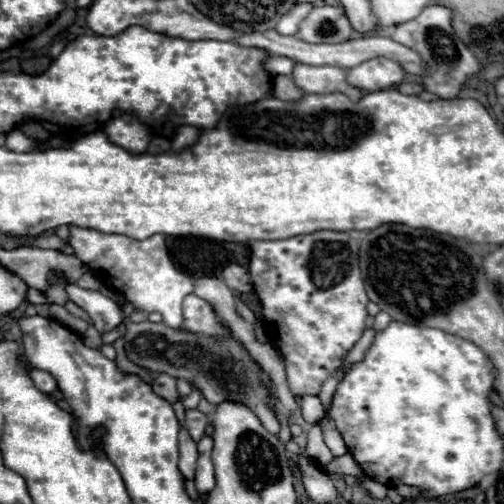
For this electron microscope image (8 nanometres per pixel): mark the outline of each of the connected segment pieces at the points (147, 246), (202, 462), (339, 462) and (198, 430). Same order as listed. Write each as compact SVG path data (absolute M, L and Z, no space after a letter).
M71 225L69 245L87 265L87 269L91 269L95 275L107 277L109 283L135 305L135 309L143 313L157 311L163 315L163 323L167 327L185 331L181 303L189 293L193 293L193 279L173 265L163 235L151 235L145 241L137 241L127 235L107 235L95 229L81 229Z
M203 437L197 443L199 449L199 457L197 457L197 467L195 467L195 487L201 495L209 493L215 485L213 479L213 463L211 463L211 449L213 449L213 439L211 437Z
M347 453L343 457L335 457L329 465L325 465L327 473L341 473L341 475L355 475L357 479L363 477L363 469L357 465L357 461Z
M199 409L187 411L187 429L189 429L189 435L193 437L193 441L199 441L205 435L207 423L209 423L209 417L205 413L201 413Z

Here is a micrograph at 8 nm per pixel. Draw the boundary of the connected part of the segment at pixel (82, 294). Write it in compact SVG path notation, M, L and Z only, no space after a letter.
M51 271L49 277L55 279L55 281L65 281L65 291L67 291L69 299L71 299L77 307L81 307L85 313L89 313L93 325L95 325L101 333L115 329L115 327L123 321L123 313L121 313L119 303L115 303L115 301L109 299L107 295L103 295L103 293L99 293L99 291L83 289L83 287L79 287L77 283L69 283L67 277L65 277L63 273L57 273L57 271Z

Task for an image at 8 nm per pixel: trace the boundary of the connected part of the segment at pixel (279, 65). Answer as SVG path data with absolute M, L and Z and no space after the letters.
M269 55L269 57L263 61L263 69L265 69L271 77L277 77L277 75L289 75L291 69L293 69L293 59Z

